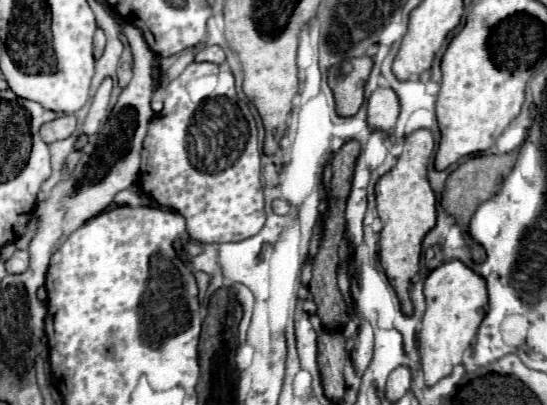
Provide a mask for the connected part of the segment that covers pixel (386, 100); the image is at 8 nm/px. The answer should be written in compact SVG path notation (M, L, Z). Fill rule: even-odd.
M377 88L369 98L367 120L371 128L391 130L399 116L399 98L391 88Z

